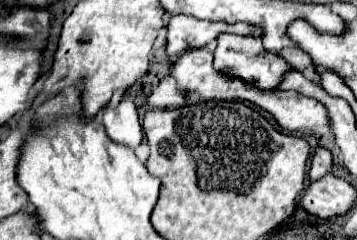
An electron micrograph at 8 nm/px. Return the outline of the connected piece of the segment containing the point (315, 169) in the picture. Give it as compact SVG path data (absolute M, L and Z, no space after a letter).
M318 147L312 157L310 157L310 169L308 169L308 177L310 181L316 181L320 177L324 177L332 167L332 155L328 149Z

